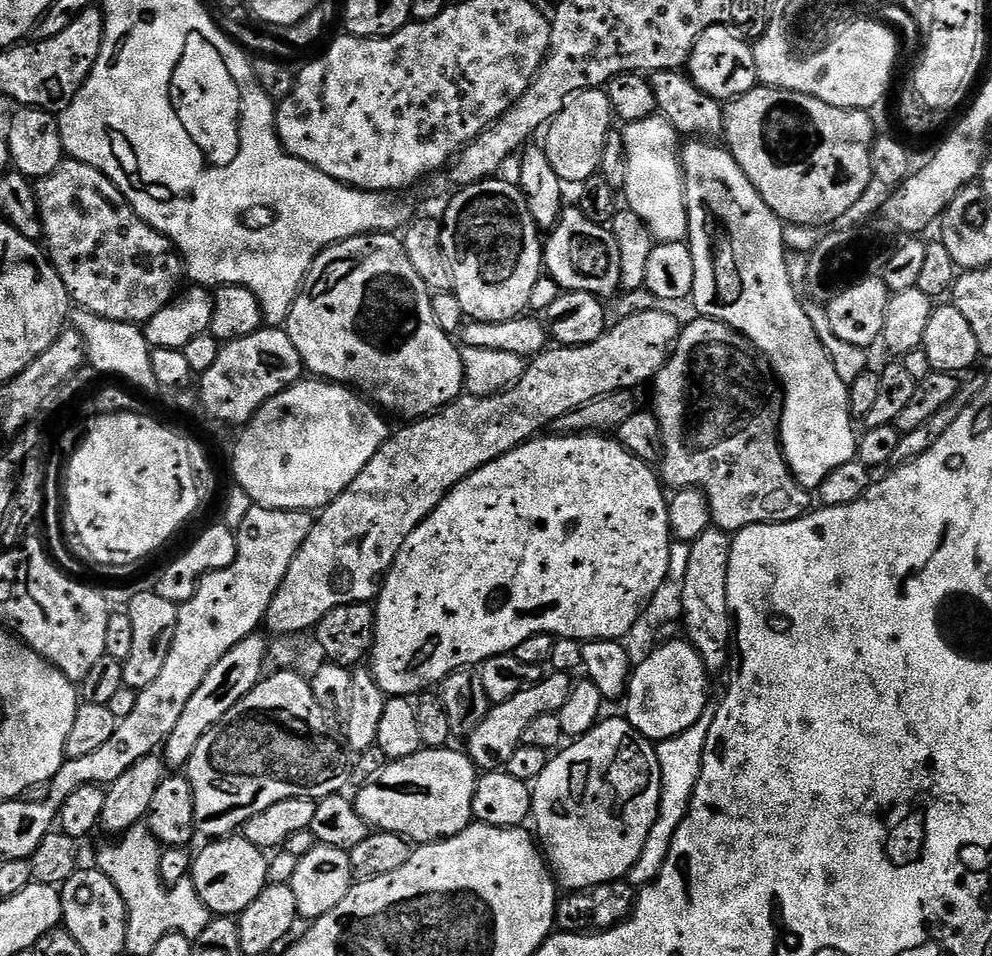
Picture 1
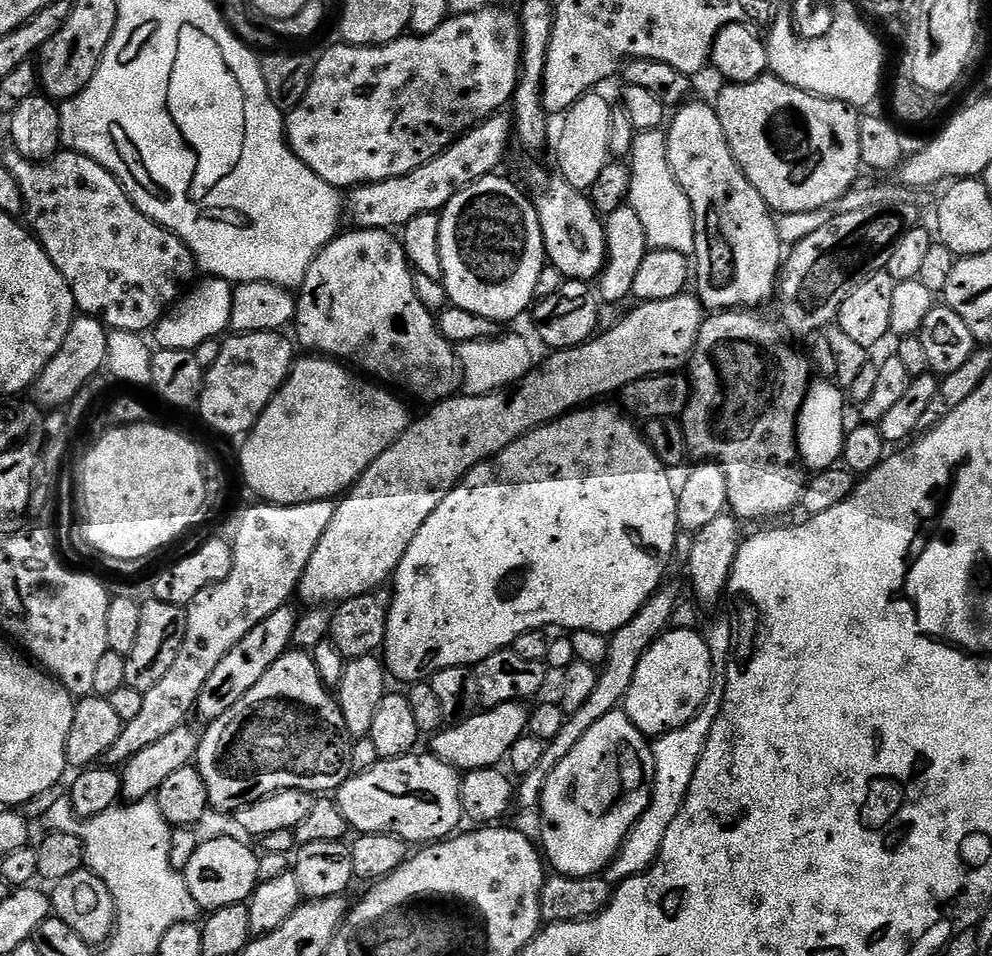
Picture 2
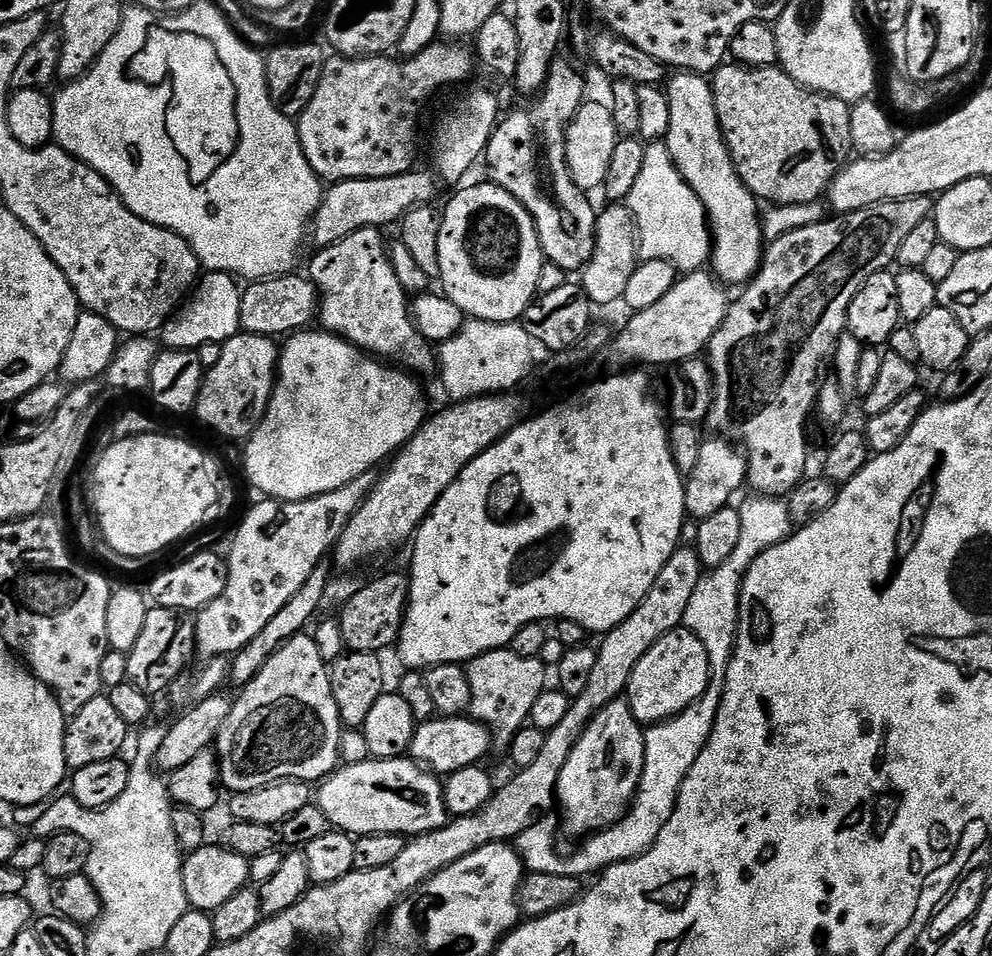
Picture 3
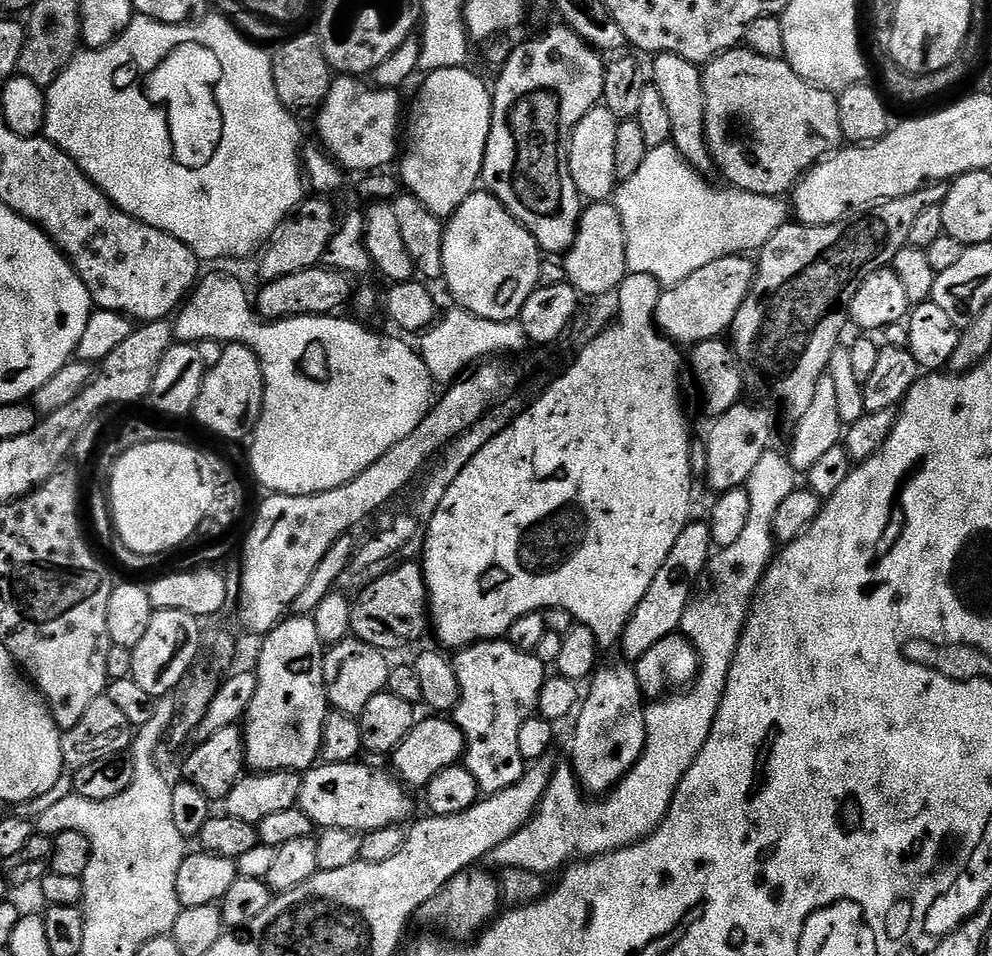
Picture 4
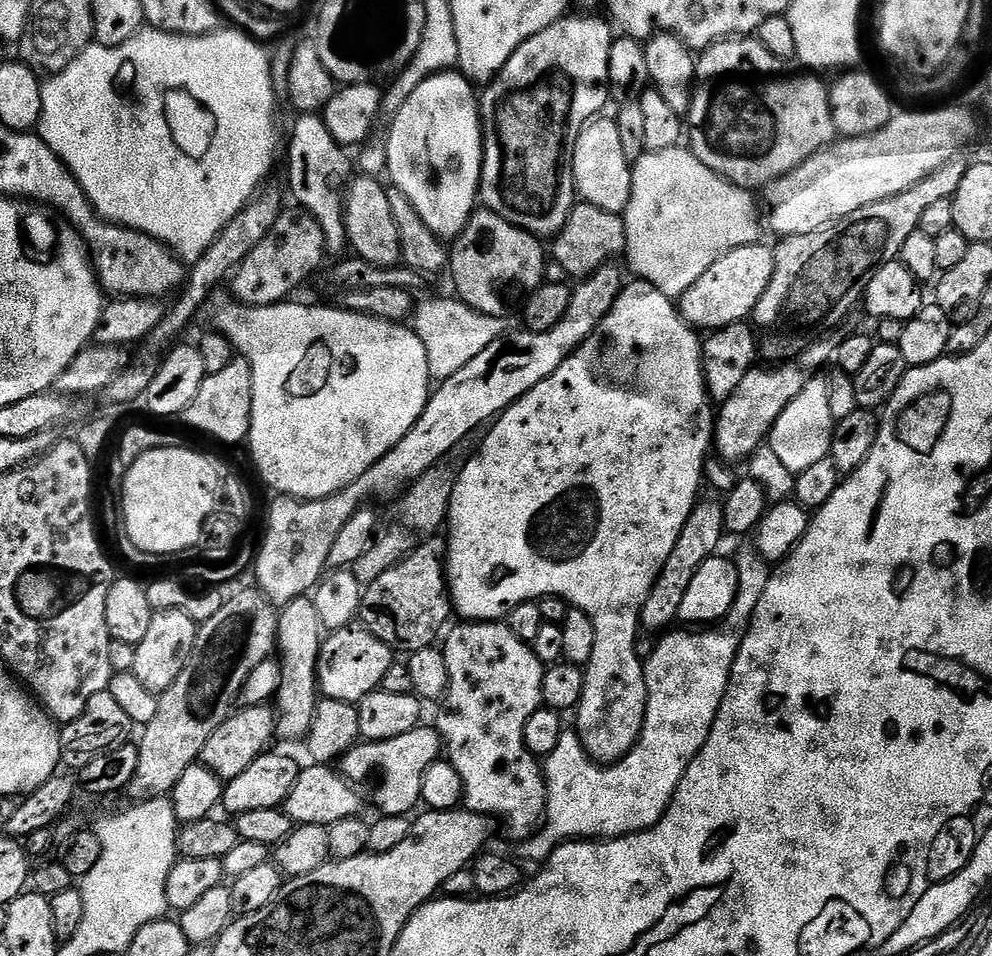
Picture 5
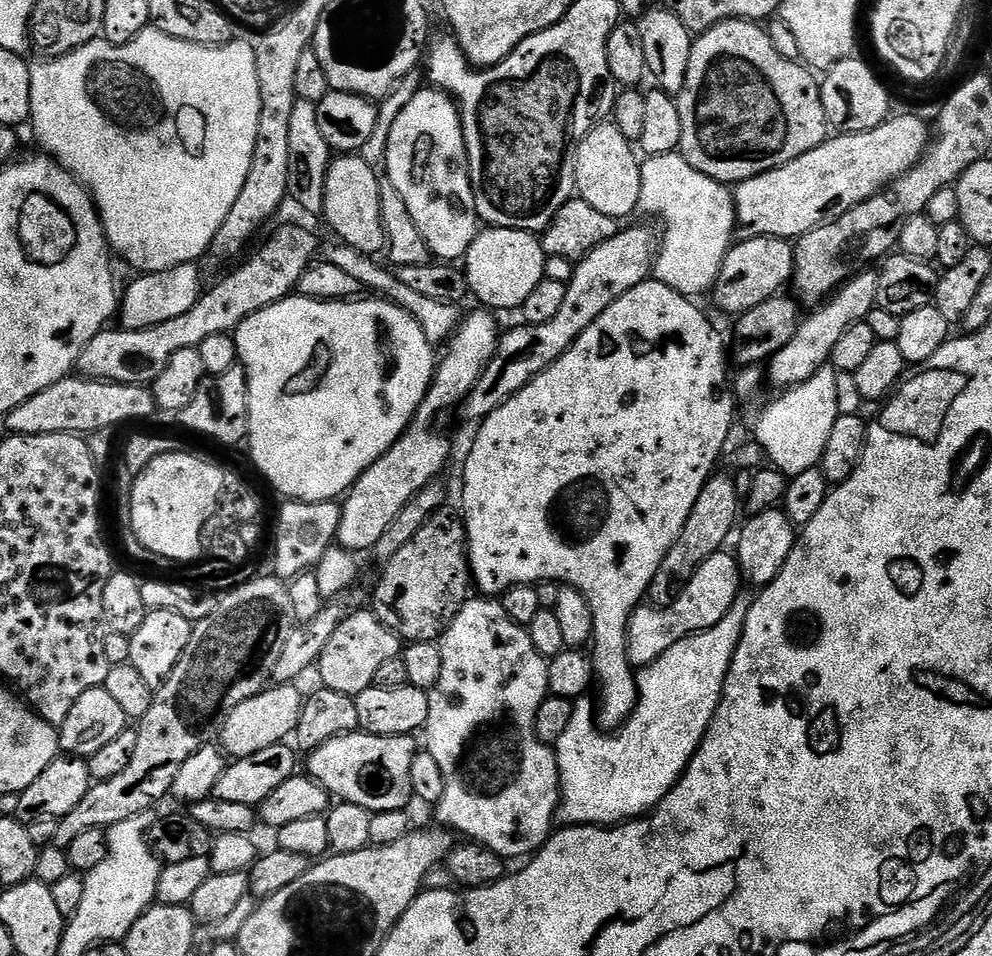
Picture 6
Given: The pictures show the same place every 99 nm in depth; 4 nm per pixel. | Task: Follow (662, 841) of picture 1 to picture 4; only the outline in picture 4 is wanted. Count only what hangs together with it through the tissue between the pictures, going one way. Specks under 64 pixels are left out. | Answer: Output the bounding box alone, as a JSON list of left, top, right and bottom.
[488,450,798,878]

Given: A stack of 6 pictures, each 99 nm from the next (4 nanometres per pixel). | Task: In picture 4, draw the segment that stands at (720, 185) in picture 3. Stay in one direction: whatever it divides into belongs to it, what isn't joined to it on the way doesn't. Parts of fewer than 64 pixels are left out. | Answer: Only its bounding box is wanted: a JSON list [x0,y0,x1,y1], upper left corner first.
[650,52,714,174]

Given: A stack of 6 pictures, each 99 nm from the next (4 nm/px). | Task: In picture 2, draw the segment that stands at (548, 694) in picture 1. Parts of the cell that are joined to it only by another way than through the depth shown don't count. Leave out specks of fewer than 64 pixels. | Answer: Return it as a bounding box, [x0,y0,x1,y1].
[431,700,529,773]

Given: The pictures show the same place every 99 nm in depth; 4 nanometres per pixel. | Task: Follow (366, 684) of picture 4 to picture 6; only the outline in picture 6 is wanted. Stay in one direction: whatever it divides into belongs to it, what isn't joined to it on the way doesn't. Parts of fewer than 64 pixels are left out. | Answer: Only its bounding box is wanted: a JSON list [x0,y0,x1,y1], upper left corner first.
[318,610,401,697]

